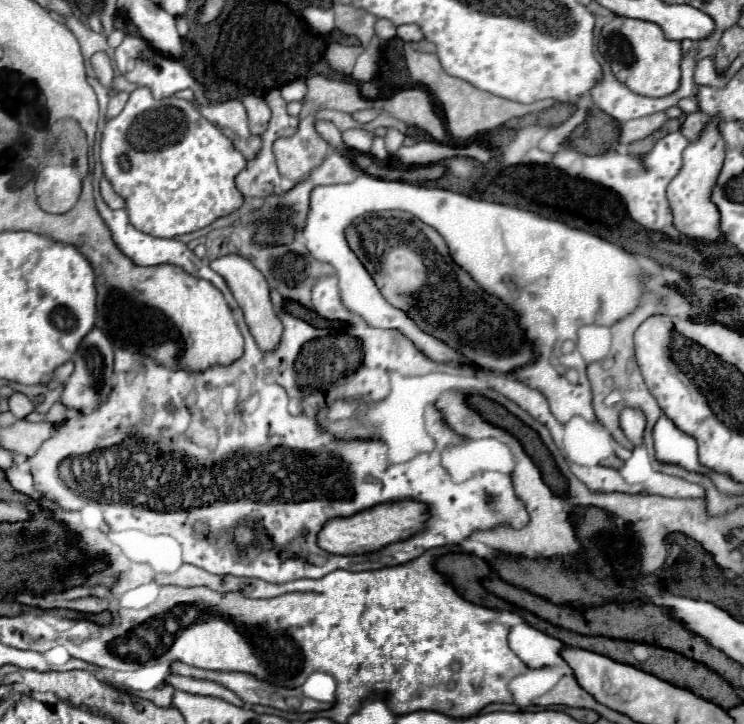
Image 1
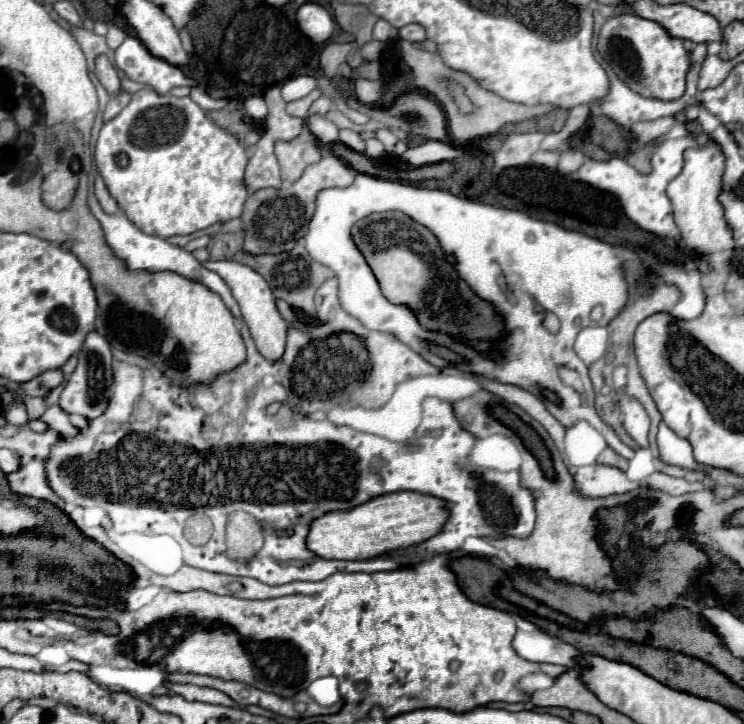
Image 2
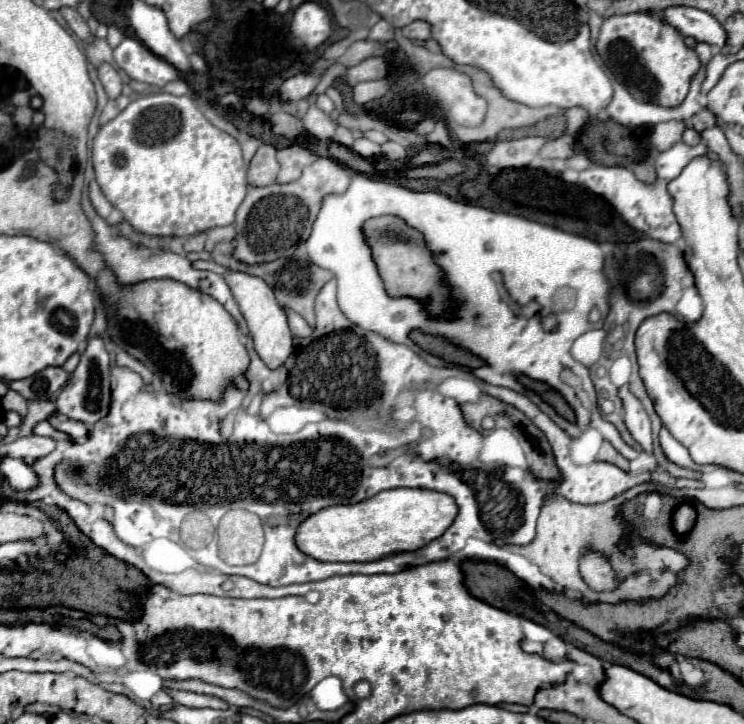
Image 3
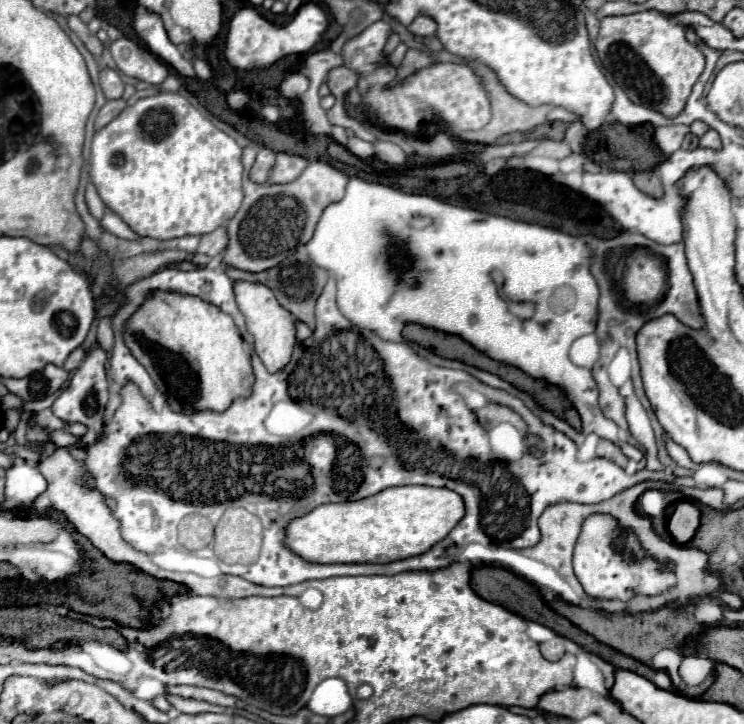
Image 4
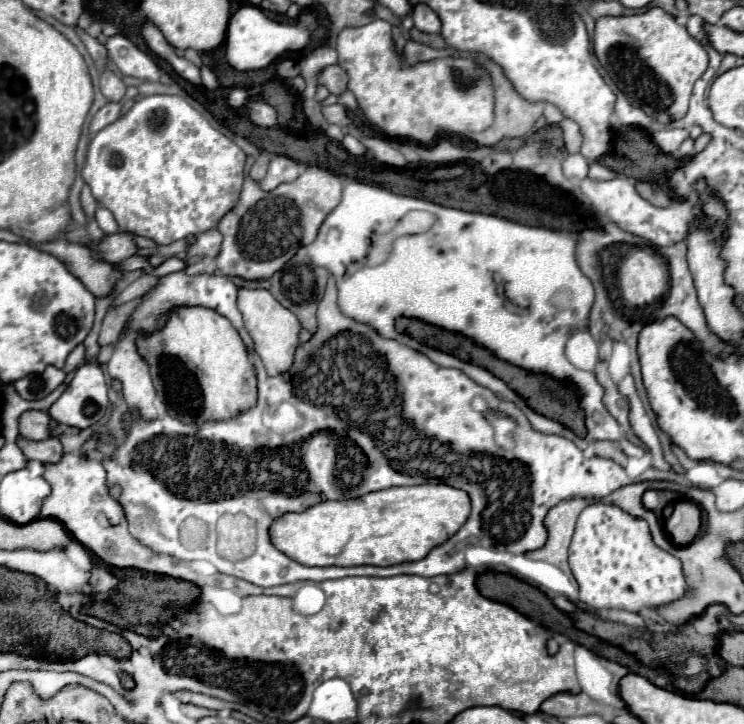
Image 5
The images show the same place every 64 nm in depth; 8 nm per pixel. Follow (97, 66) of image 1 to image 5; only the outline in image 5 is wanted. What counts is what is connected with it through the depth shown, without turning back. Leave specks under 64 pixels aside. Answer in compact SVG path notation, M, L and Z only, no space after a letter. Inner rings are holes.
M104 70L100 76L100 90L106 96L108 102L120 102L126 94L126 86L124 82L112 72L112 70Z

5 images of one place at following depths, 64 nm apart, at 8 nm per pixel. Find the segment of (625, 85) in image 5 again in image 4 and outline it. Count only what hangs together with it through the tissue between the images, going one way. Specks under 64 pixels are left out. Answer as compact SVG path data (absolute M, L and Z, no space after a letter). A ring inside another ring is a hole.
M658 10L602 18L596 52L602 66L614 76L616 84L622 86L634 104L672 118L682 114L692 86L706 64L704 54L696 44L690 44L684 34L686 30L680 22Z

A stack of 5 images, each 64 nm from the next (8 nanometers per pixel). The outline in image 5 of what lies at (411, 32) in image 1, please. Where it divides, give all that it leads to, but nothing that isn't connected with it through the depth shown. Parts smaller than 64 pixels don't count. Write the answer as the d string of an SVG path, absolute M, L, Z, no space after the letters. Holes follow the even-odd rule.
M418 2L414 6L412 20L414 20L414 26L422 32L440 32L440 28L442 28L442 20L438 18L438 14L424 2Z

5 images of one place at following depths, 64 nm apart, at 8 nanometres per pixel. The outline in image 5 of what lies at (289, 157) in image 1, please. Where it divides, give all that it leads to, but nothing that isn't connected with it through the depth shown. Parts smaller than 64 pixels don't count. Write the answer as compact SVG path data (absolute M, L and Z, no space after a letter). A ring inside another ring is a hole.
M274 156L270 166L268 166L268 174L262 182L258 182L262 186L262 190L274 190L274 186L280 186L284 182L292 182L294 178L298 178L302 166L296 164L294 160L286 158L286 156Z

